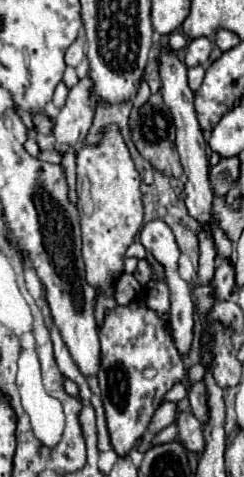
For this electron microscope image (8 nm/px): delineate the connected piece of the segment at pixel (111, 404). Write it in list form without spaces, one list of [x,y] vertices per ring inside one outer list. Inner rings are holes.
[[[133,300],[129,306],[117,306],[111,310],[99,330],[99,338],[103,358],[97,378],[107,416],[107,430],[117,456],[127,456],[147,430],[163,394],[185,376],[185,368],[165,322],[143,302]],[[145,368],[155,368],[157,374],[145,378]]]

